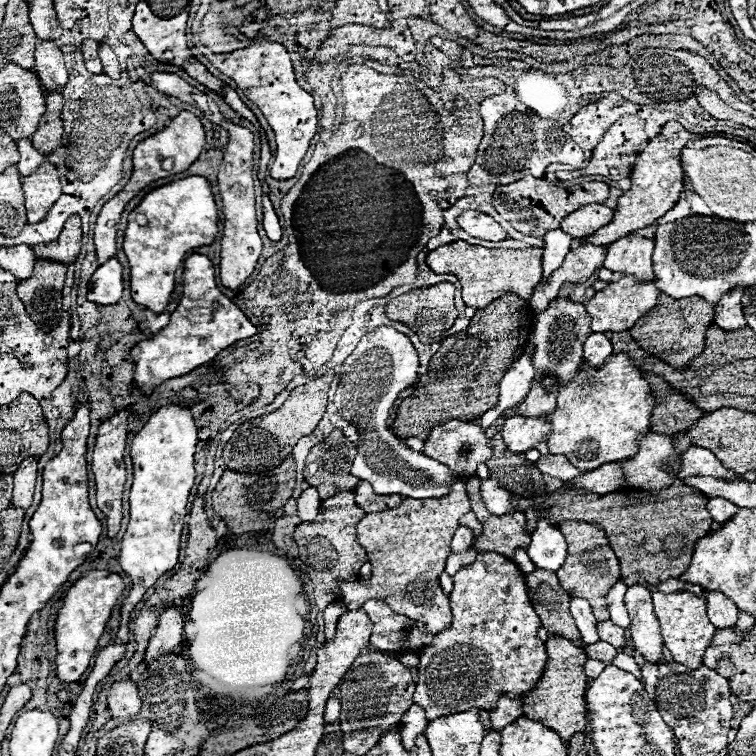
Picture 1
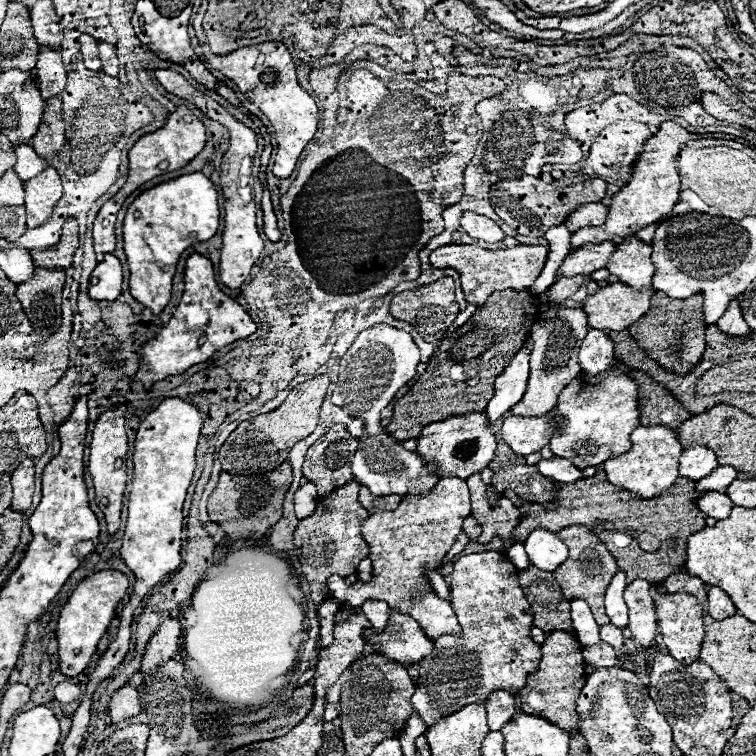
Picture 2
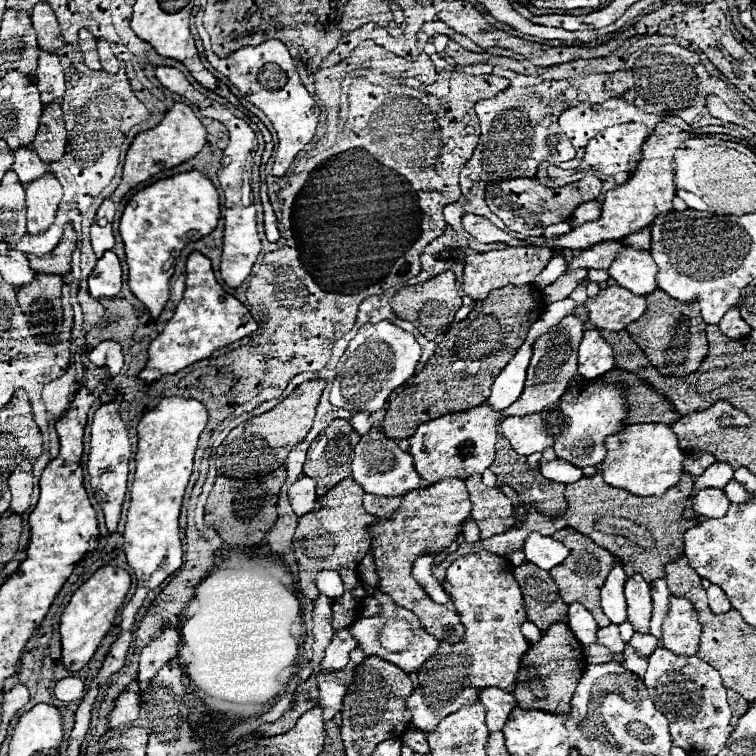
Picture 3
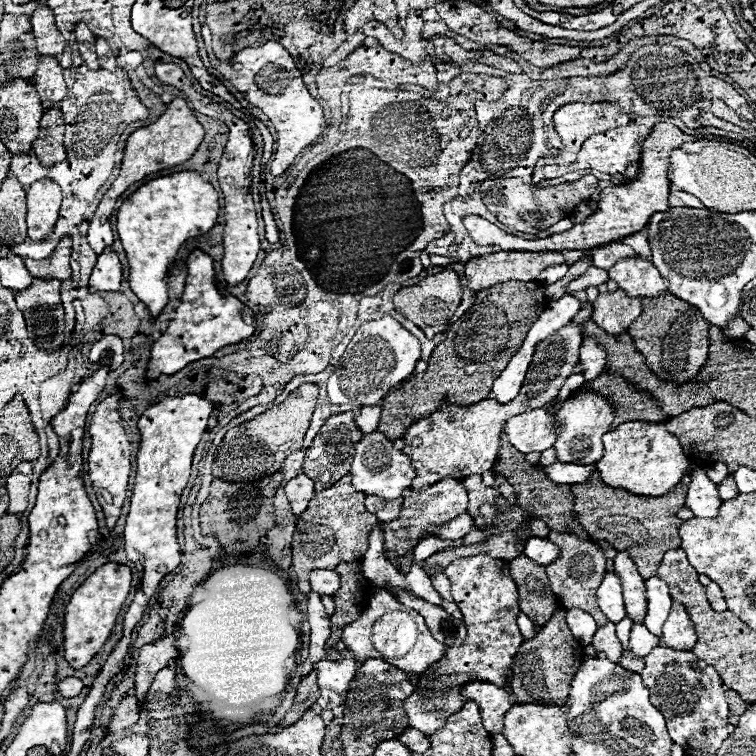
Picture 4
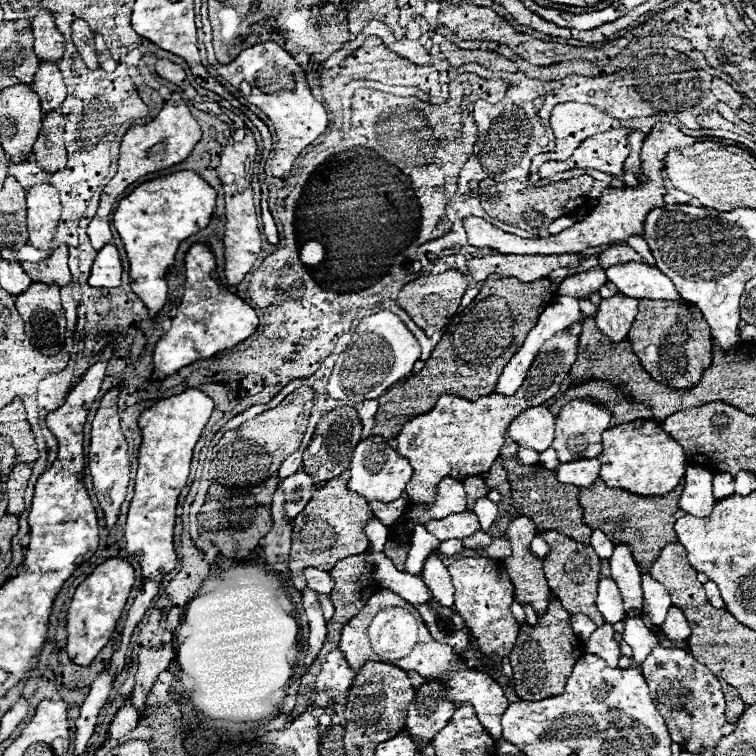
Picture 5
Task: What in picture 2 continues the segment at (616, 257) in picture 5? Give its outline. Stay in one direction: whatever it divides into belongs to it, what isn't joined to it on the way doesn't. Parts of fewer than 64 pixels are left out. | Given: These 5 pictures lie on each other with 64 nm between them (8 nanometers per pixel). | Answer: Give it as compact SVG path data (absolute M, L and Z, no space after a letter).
M586 244L582 248L572 250L572 254L564 260L564 264L558 270L558 276L576 276L586 274L590 276L594 270L606 268L616 244Z

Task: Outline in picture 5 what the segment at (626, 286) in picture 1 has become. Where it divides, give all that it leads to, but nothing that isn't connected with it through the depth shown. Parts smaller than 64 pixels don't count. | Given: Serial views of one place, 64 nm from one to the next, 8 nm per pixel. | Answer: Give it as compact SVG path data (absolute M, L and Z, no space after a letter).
M618 294L612 298L600 300L594 320L600 332L612 344L618 344L628 336L636 314L638 314L638 300Z

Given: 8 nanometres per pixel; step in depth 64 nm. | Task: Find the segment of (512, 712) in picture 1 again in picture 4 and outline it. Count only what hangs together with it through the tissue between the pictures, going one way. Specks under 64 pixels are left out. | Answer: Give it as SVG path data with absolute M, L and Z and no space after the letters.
M470 680L466 682L460 692L478 704L482 724L490 734L500 734L502 732L502 720L508 708L514 704L508 696L508 692L496 684L484 682L484 680Z

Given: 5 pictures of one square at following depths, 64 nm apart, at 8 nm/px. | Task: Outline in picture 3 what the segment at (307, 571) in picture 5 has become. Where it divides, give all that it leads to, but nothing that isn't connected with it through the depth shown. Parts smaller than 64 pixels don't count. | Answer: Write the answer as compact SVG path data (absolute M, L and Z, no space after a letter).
M318 572L314 582L316 582L318 592L324 594L324 596L328 596L328 598L338 598L344 592L342 580L340 580L338 572Z

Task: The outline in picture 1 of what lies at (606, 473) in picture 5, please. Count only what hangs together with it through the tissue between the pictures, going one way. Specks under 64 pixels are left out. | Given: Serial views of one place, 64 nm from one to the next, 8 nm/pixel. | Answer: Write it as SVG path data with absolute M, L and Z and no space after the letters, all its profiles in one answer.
M644 432L636 440L638 454L618 462L624 472L624 482L646 494L656 494L668 488L676 480L680 462L672 436Z

